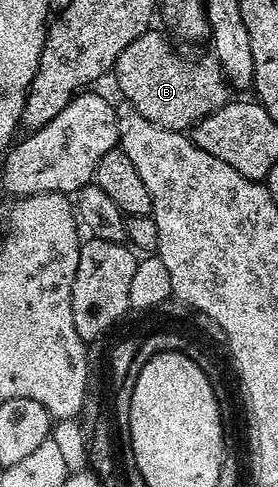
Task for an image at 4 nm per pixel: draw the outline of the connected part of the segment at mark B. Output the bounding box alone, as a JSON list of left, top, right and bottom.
[114,29,229,132]

